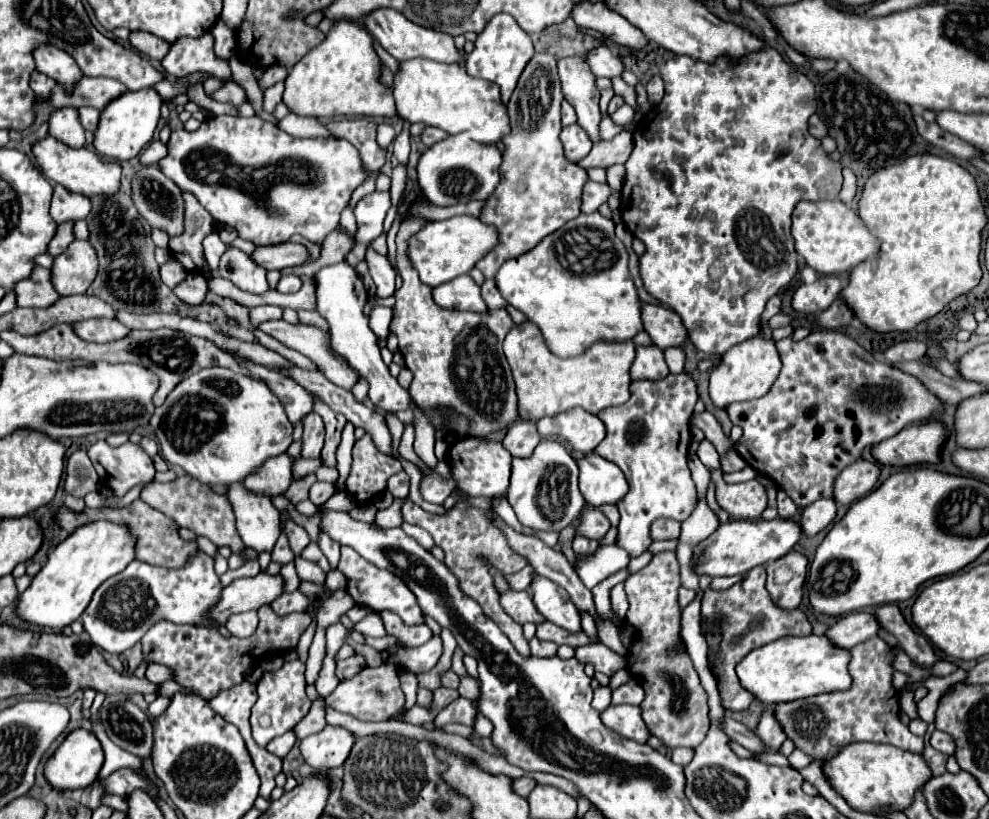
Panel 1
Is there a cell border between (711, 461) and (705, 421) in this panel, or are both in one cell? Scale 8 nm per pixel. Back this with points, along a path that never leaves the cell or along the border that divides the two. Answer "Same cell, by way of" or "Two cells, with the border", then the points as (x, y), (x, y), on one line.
Two cells, with the border (705, 439), (709, 440), (716, 447), (716, 450), (719, 452), (719, 455), (721, 455)

